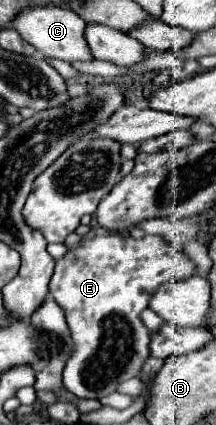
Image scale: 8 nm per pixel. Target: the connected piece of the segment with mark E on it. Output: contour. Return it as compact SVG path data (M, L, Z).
M109 233L109 235L101 235L101 237L83 237L83 239L77 243L77 247L67 249L67 255L55 263L55 273L53 273L51 283L49 283L49 295L65 309L67 327L69 327L71 337L73 337L73 349L71 349L71 355L69 355L69 359L67 359L67 363L65 363L65 369L63 369L63 385L65 385L65 389L71 391L71 393L75 393L75 395L81 397L81 399L101 399L101 397L113 393L119 383L123 383L123 381L127 381L127 379L131 379L131 377L137 377L139 371L141 371L141 365L143 365L145 359L149 357L149 329L141 323L139 313L149 305L151 295L155 293L155 289L157 289L161 283L167 283L167 281L171 281L171 279L185 279L185 277L193 275L193 271L195 271L195 263L193 263L187 255L183 255L183 253L177 251L173 245L169 245L169 241L165 241L165 239L161 239L161 237L155 237L155 235L145 235L143 239L133 239L133 237L129 237L129 235L117 235L117 233L115 233L115 235Z

